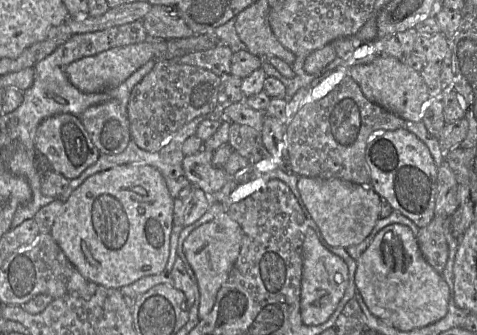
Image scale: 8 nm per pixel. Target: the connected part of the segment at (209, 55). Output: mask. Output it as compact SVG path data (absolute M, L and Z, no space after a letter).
M218 44L212 49L186 54L169 61L189 64L210 71L220 78L225 78L231 76L233 53L228 46Z

